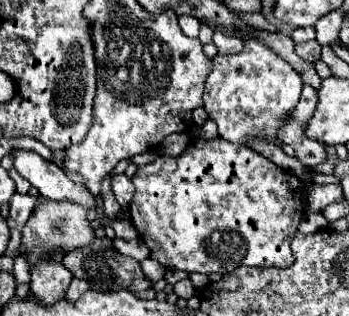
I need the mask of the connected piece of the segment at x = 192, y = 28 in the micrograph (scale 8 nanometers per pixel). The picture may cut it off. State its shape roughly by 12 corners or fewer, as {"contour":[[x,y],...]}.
{"contour":[[179,16],[179,26],[189,38],[199,36],[199,20]]}

